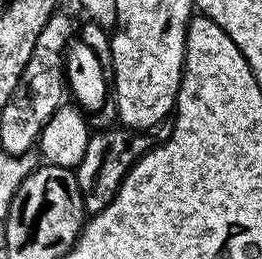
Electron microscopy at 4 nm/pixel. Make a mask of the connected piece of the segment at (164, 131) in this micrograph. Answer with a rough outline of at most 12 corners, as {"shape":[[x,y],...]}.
{"shape":[[95,131],[76,167],[87,213],[104,210],[135,162],[166,143],[145,132]]}

